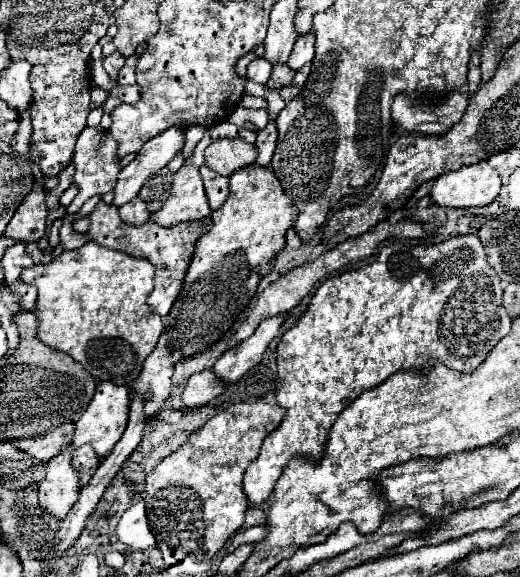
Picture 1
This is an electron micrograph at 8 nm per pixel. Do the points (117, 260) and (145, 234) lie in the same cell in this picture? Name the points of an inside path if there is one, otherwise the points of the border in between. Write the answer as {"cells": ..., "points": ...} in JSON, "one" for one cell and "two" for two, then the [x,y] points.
{"cells":"two","points":[[90,240],[110,249],[125,251],[132,257],[148,260],[155,267],[154,281]]}

